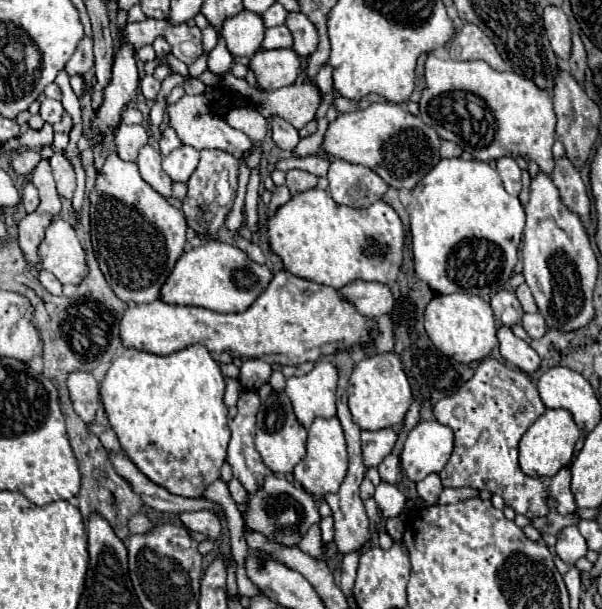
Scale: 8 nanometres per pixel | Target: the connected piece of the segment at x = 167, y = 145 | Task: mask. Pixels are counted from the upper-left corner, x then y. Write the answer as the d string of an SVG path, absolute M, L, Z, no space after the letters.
M166 129L160 137L160 153L166 157L170 151L174 151L174 147L180 147L182 141L178 139L178 135L174 135L174 129Z

